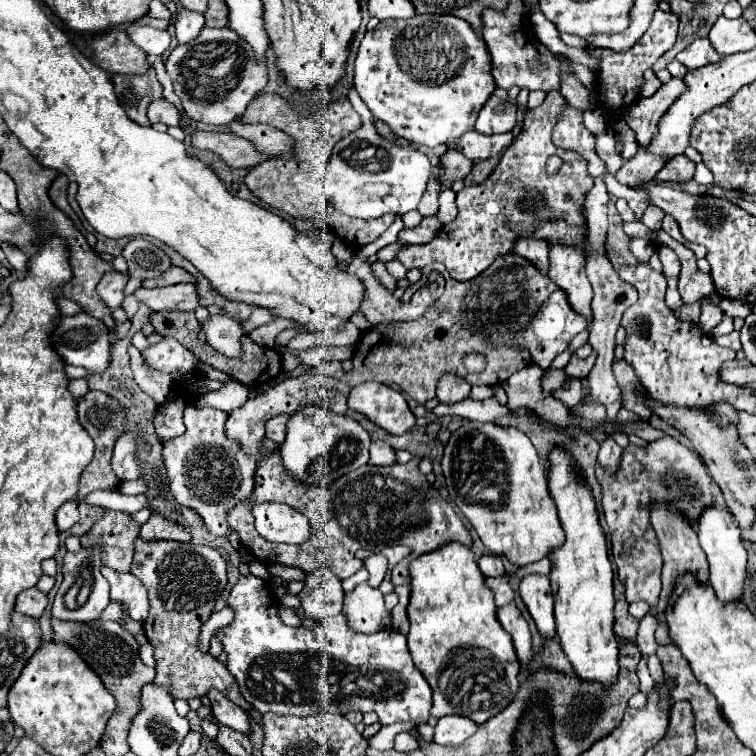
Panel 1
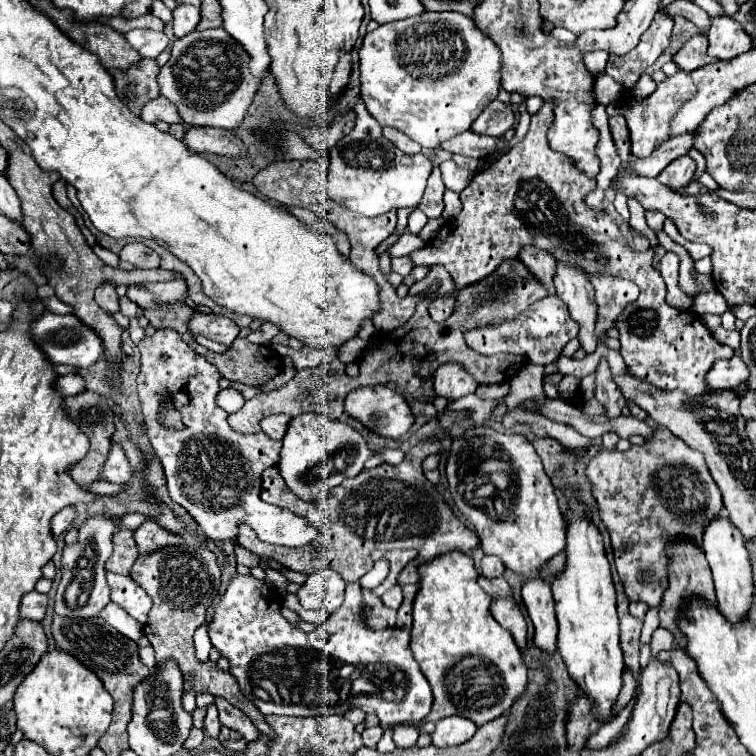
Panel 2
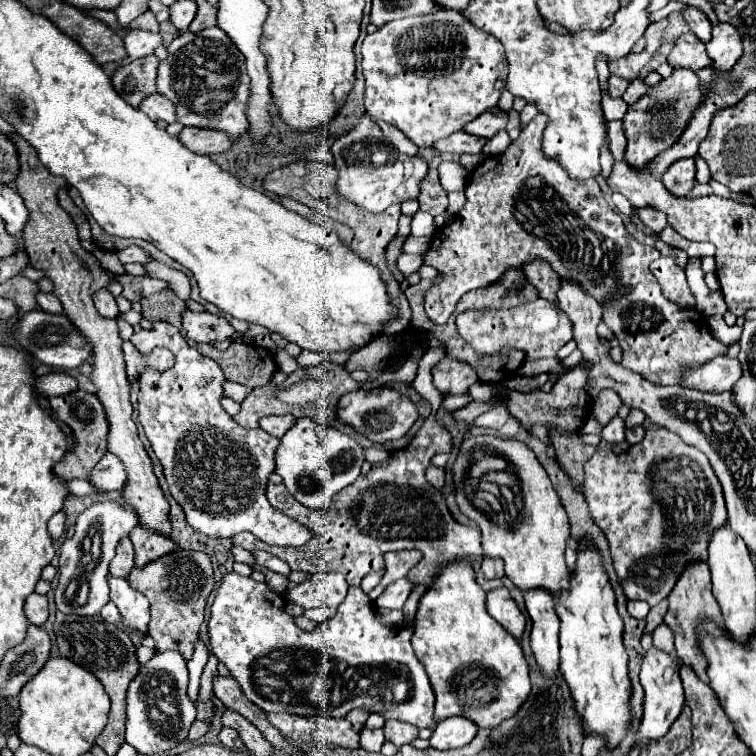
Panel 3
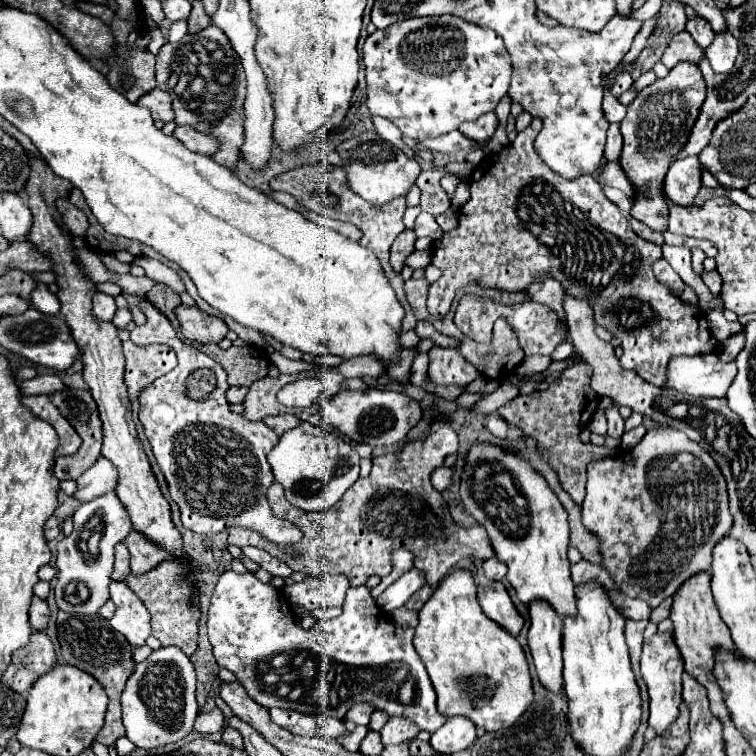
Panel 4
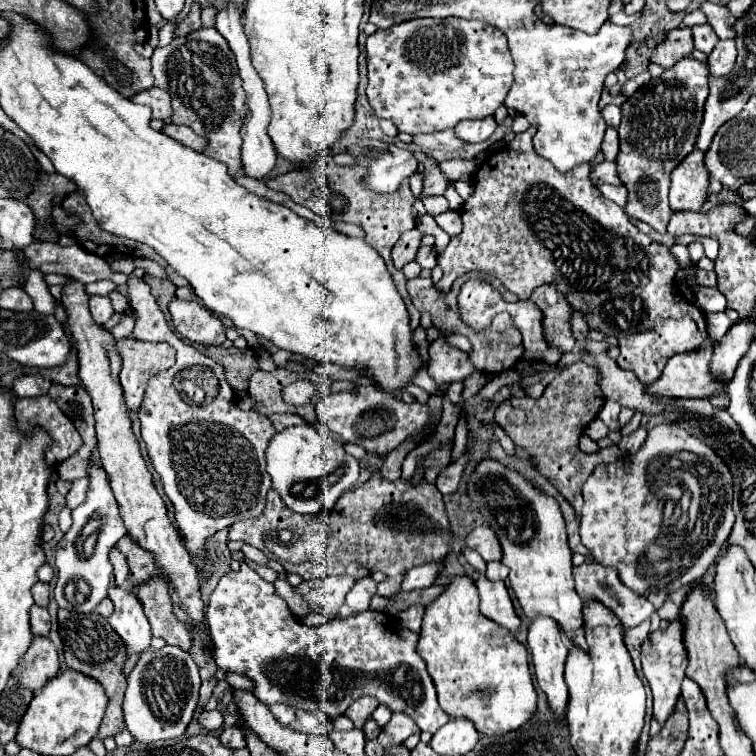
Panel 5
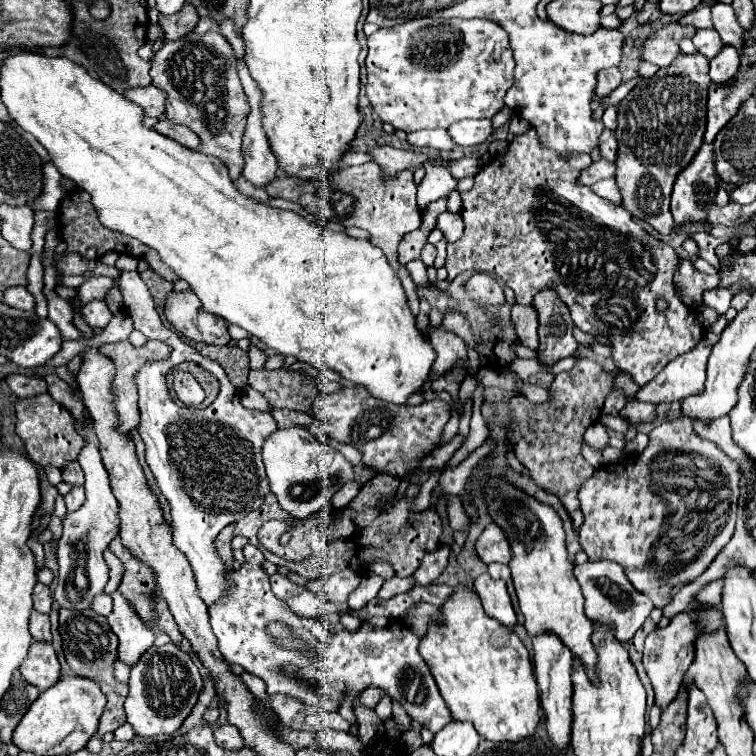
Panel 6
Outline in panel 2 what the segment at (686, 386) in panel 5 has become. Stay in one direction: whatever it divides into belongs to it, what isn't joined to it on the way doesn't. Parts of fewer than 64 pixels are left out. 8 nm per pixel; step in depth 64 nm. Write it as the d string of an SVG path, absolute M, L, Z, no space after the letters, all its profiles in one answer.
M740 356L718 360L708 374L708 386L716 390L736 390L744 384L744 380L748 380L748 366L744 364L744 360L740 360Z

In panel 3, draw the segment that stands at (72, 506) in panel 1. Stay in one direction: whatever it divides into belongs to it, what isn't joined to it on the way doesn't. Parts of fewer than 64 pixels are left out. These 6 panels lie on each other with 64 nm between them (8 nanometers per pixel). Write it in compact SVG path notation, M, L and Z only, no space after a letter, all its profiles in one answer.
M62 510L60 514L54 514L50 520L48 520L48 532L54 540L58 540L66 530L66 512Z

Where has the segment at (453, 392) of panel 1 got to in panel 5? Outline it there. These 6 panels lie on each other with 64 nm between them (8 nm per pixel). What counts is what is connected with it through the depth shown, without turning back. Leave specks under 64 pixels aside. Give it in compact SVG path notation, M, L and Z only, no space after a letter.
M442 338L430 344L430 362L428 374L436 380L436 384L452 384L464 382L476 368L468 360L466 352L448 346Z

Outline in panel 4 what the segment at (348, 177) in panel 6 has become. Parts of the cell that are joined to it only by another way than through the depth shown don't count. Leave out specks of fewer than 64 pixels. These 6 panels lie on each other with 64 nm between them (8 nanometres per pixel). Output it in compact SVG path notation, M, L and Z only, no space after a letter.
M312 164L312 166L300 166L300 168L294 168L294 170L282 172L276 178L270 180L270 188L292 194L298 200L298 204L302 204L306 208L312 208L318 214L326 214L326 216L330 216L334 220L352 222L354 226L358 226L358 230L362 232L360 246L364 246L364 248L368 248L368 250L372 250L376 254L376 258L380 260L380 264L382 264L382 268L386 272L386 278L390 280L390 286L394 288L394 292L396 292L396 296L398 296L398 300L400 300L400 304L402 304L402 308L406 312L402 332L408 332L408 330L412 330L416 326L414 312L410 310L410 304L408 304L404 288L402 288L402 278L400 278L400 274L396 274L392 270L392 266L388 262L390 244L404 230L404 224L402 224L402 216L404 216L404 210L406 210L406 200L404 198L396 198L390 204L374 208L368 202L364 202L360 196L356 196L354 192L348 192L346 180L344 180L344 170L342 170L342 167L333 166L332 164Z

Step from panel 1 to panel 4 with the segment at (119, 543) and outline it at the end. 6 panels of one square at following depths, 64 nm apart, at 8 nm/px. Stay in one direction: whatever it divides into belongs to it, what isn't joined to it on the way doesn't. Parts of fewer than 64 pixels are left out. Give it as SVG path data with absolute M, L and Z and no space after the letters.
M120 542L120 544L116 546L116 562L114 562L112 580L126 580L128 574L130 574L130 556L128 556L126 544Z

